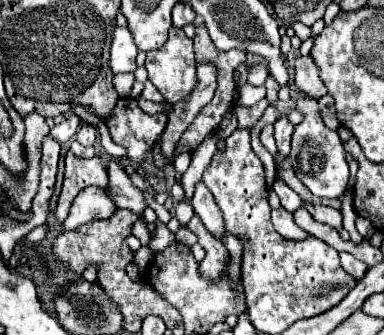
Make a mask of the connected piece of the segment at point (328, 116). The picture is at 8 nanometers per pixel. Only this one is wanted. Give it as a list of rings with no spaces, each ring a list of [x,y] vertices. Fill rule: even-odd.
[[[327,94],[323,98],[319,98],[319,110],[321,110],[321,116],[323,116],[323,122],[331,128],[331,130],[337,130],[341,124],[337,120],[337,114],[335,114],[335,106],[333,106],[333,98]]]

